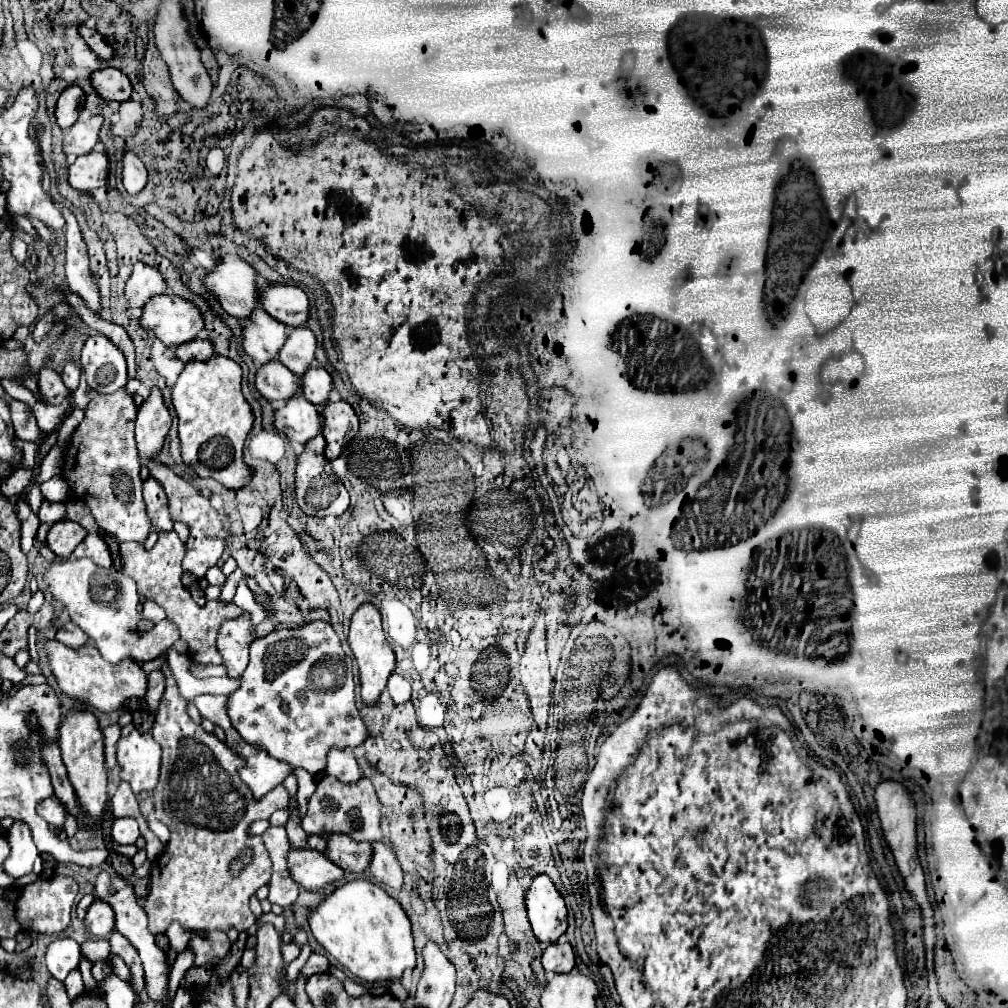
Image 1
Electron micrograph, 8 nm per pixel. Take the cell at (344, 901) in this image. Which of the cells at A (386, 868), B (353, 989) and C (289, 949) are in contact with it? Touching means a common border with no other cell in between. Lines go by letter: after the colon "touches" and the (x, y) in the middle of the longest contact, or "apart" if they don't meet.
A: touches (376, 881)
B: touches (355, 977)
C: apart

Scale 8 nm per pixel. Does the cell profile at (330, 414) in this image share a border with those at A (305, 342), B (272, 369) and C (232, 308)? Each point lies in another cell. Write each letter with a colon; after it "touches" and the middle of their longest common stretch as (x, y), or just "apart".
A: apart
B: apart
C: apart

